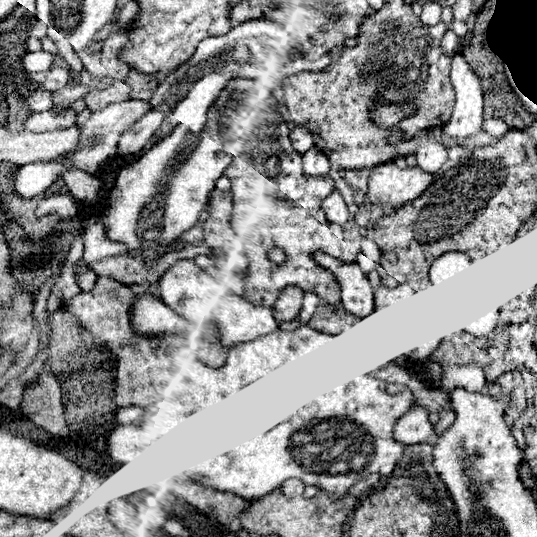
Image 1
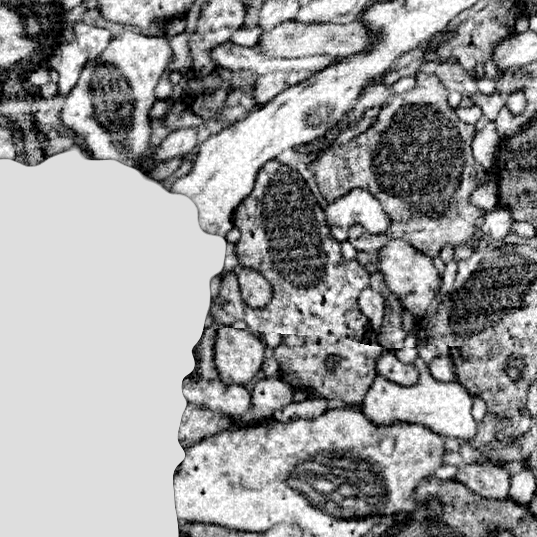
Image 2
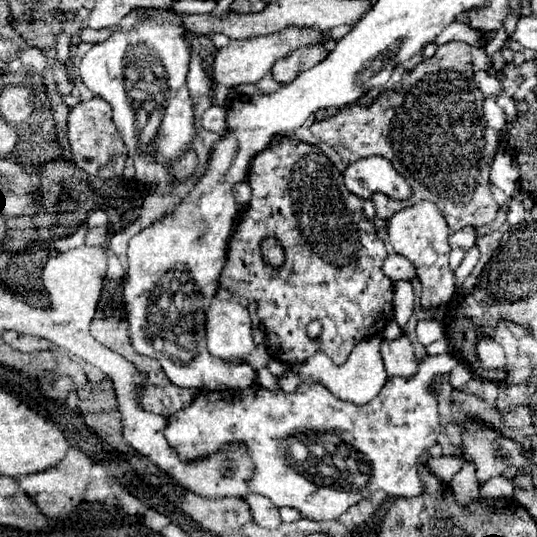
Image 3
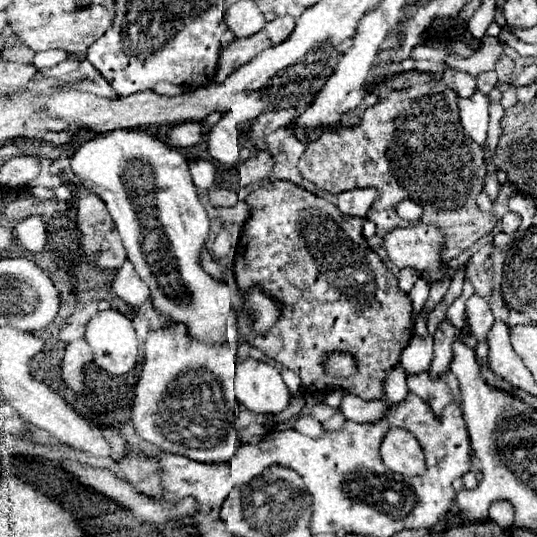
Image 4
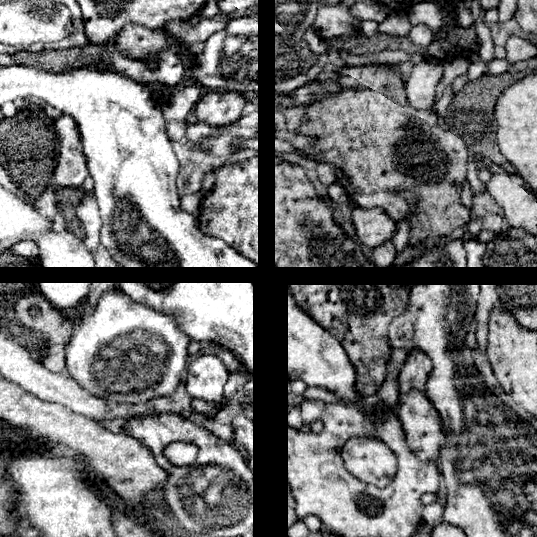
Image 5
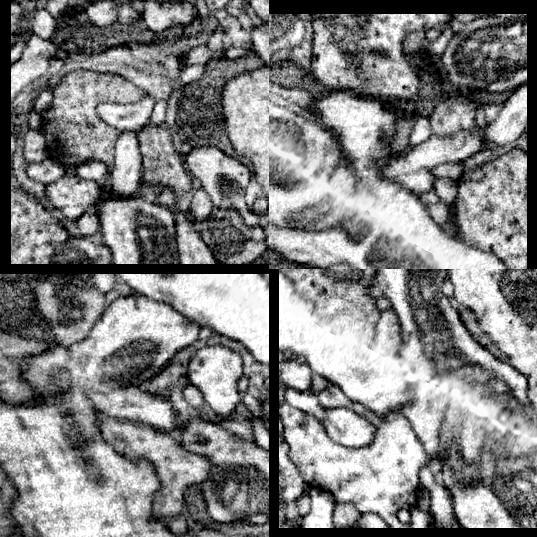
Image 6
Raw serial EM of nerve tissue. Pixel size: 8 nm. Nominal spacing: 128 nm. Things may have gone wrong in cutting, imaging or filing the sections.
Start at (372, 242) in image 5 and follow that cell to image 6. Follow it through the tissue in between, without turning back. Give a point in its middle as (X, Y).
(74, 196)

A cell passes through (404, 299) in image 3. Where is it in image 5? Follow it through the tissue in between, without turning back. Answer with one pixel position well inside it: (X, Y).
(402, 234)

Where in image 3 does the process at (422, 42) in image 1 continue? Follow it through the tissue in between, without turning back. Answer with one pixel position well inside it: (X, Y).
(433, 132)

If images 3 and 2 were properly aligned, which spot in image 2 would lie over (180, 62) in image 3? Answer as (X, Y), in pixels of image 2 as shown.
(151, 103)

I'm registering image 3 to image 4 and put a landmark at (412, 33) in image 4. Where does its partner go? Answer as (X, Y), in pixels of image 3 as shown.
(434, 15)

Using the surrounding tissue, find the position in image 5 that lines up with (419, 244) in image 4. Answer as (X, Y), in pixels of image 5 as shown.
(397, 228)

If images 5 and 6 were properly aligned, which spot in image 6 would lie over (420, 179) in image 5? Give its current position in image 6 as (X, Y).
(130, 154)

